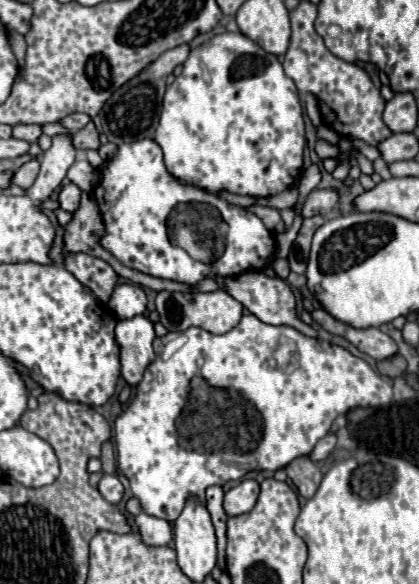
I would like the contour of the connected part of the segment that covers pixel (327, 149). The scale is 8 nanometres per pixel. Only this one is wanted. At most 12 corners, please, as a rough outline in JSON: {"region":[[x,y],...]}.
{"region":[[322,140],[314,150],[320,160],[338,156],[338,146],[330,146]]}

